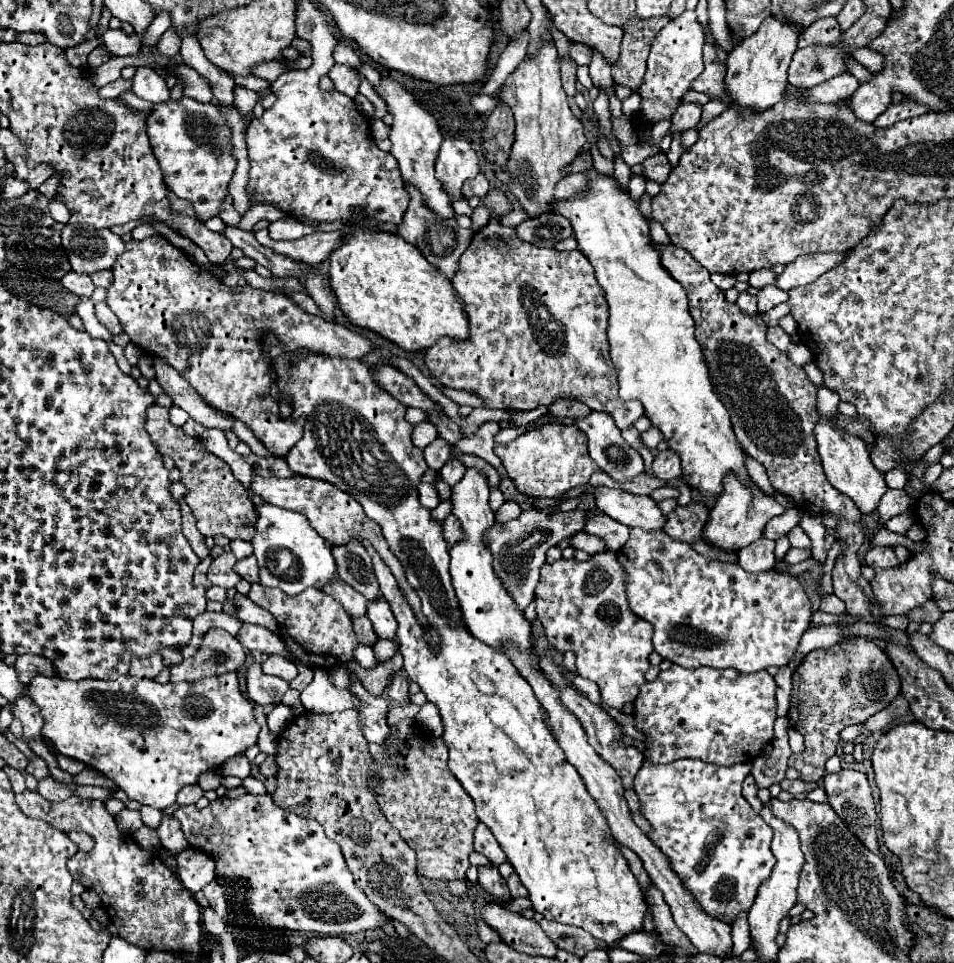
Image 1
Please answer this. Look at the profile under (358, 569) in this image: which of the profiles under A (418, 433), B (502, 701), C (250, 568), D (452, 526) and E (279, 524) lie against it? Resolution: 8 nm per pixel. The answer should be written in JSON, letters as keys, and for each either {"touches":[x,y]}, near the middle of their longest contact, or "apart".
{"A":"apart","B":{"touches":[373,569]},"C":"apart","D":"apart","E":{"touches":[334,562]}}

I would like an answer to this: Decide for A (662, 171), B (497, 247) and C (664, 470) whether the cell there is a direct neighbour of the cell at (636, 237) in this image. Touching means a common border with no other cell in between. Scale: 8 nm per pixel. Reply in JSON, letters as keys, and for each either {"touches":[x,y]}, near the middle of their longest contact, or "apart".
{"A":"apart","B":{"touches":[607,334]},"C":{"touches":[678,460]}}

